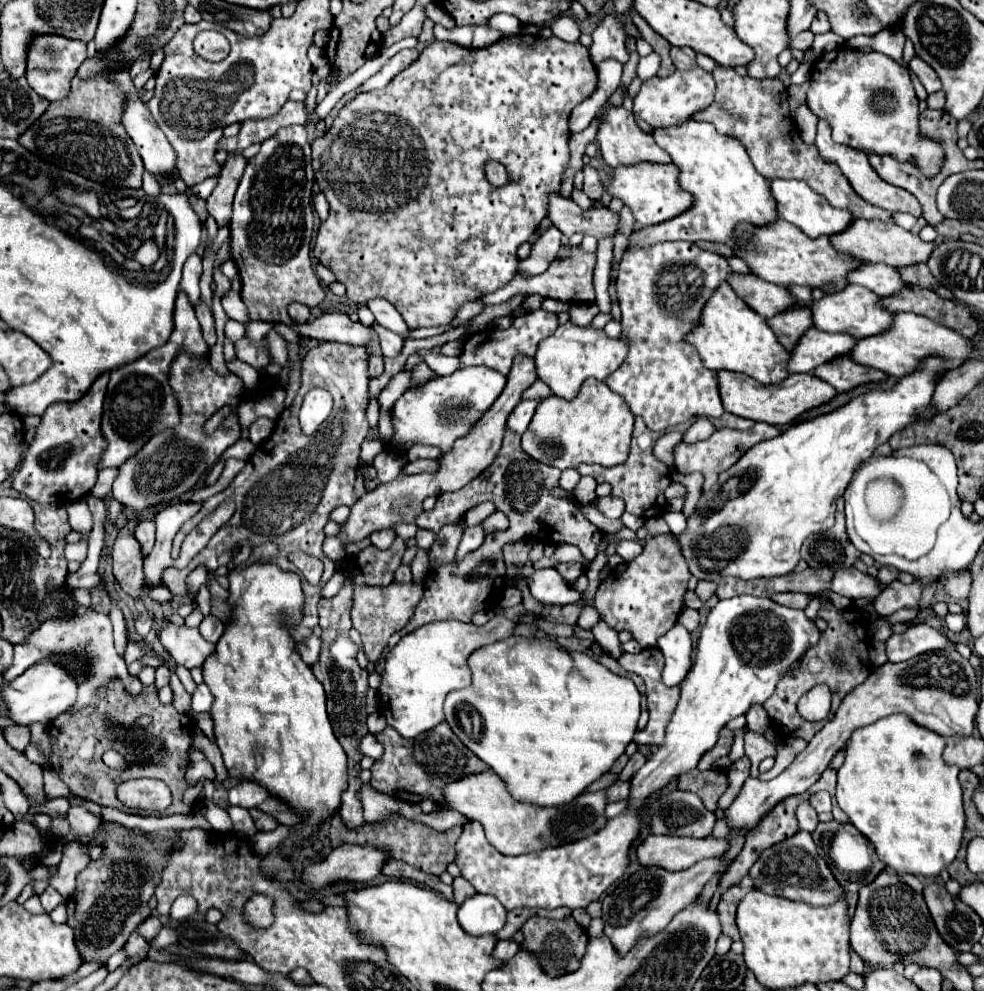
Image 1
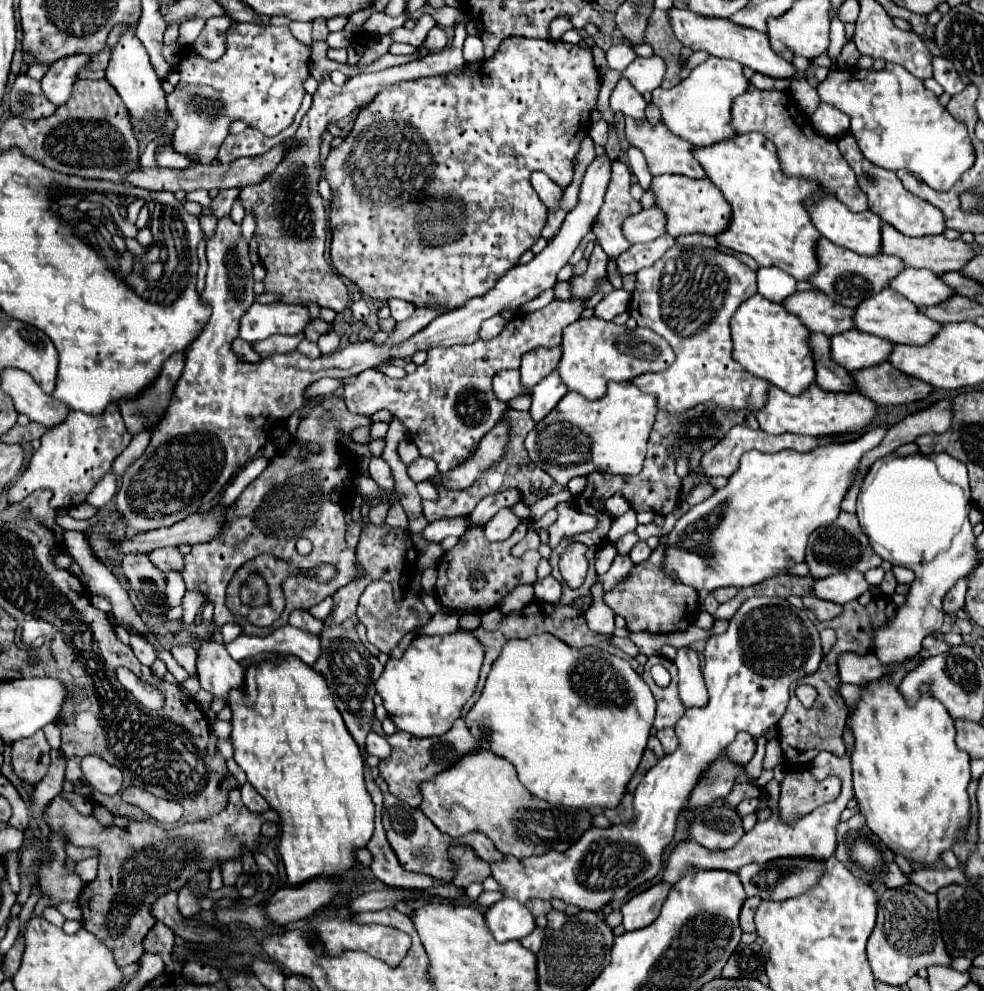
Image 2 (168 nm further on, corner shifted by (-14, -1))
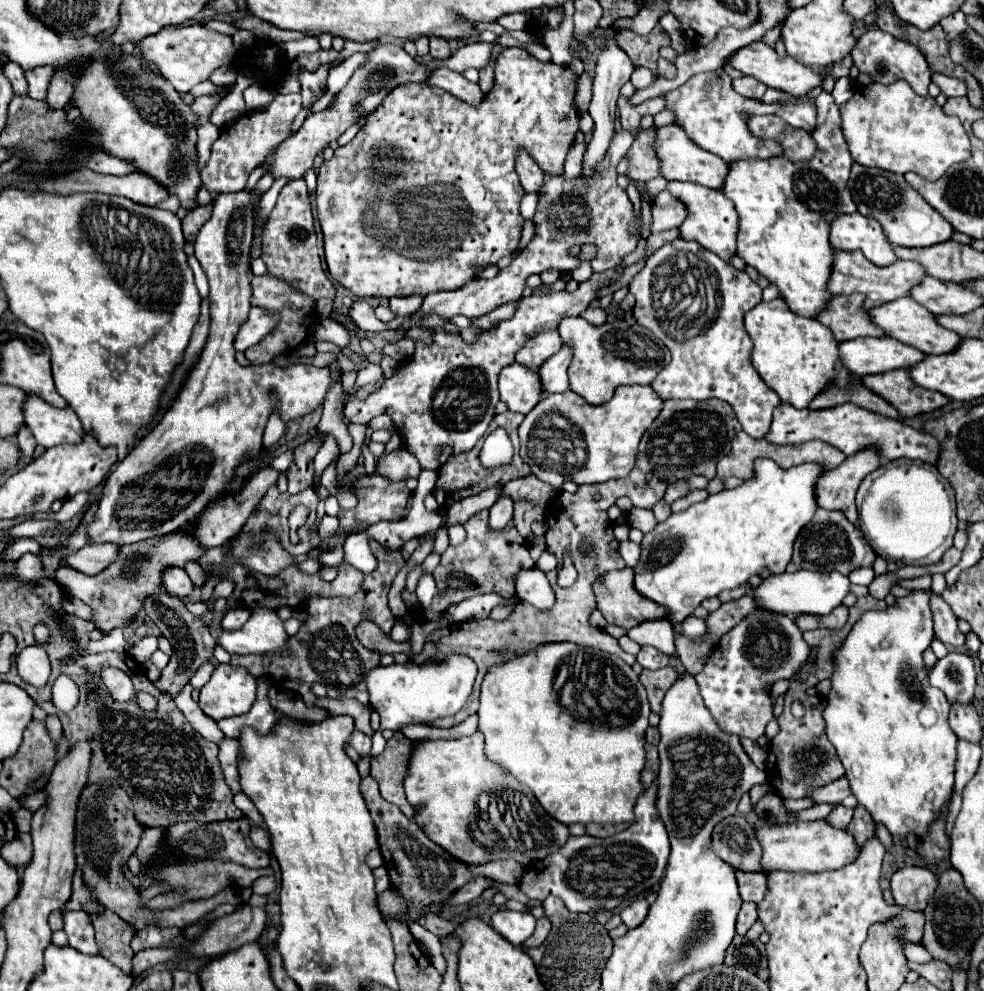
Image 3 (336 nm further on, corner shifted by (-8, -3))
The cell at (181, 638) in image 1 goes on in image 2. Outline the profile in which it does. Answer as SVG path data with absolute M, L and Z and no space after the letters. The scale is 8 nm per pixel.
M203 640L197 648L197 676L201 688L227 700L227 692L243 684L243 666L233 660L227 648L215 640Z

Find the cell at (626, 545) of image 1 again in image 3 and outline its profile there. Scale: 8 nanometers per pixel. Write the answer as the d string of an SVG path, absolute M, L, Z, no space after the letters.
M625 540L625 542L619 544L617 552L619 552L619 556L625 560L625 564L627 564L629 568L633 568L633 566L637 564L637 560L639 560L641 548L639 548L639 544L635 544L635 542L631 542L631 540Z

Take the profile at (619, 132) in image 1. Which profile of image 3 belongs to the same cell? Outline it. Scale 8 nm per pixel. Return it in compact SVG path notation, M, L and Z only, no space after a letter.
M671 124L657 128L657 140L655 140L655 152L661 158L661 176L667 180L679 180L679 182L695 182L713 190L721 190L725 184L725 178L729 174L729 162L721 160L719 156L713 156L711 152L697 148L689 140L689 136L683 132L681 126Z

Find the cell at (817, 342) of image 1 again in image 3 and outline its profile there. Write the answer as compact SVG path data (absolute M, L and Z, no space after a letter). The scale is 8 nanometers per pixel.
M891 336L841 342L839 356L843 364L859 378L867 374L883 374L899 368L909 370L925 358L921 350L901 344Z

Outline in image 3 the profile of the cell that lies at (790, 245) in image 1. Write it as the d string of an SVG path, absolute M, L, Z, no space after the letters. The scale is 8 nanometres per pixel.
M835 250L835 264L833 264L833 272L829 278L829 292L839 296L839 294L853 294L853 292L861 292L865 294L865 308L875 308L881 306L885 302L909 296L911 288L921 284L921 280L927 276L925 268L917 262L903 262L897 260L897 264L891 264L889 268L877 268L875 264L869 264L869 260L865 260L861 256L861 252L855 254L845 254L841 250Z

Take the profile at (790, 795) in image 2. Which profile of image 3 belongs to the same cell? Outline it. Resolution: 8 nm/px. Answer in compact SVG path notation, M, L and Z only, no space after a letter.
M839 778L831 784L827 784L825 788L819 788L817 792L811 794L811 798L821 804L821 802L841 802L843 798L851 796L851 788L849 788L849 782L845 778Z

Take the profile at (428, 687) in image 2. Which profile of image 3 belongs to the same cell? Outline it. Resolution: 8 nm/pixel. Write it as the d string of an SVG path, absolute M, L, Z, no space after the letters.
M449 656L443 664L427 662L417 666L407 662L377 666L367 674L365 682L371 696L371 708L381 716L381 730L399 730L403 724L427 724L435 718L457 714L471 694L475 676L477 666L473 660L467 656Z

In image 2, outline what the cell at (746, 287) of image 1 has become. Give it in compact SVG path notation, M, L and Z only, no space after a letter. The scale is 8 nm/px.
M795 292L795 294L787 296L781 304L785 306L787 312L795 314L807 326L807 330L811 330L811 332L823 332L827 336L833 336L833 334L851 330L851 314L853 314L853 310L845 308L845 306L839 306L837 302L833 302L823 292Z

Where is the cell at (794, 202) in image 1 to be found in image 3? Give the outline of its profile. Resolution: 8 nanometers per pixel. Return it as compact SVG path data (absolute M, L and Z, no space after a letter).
M859 212L839 216L831 224L831 244L837 250L859 250L869 262L877 266L891 266L897 262L891 242L887 240L881 224L873 218L865 218Z

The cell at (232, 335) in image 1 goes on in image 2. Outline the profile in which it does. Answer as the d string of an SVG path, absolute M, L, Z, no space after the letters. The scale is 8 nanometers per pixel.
M251 304L240 319L239 337L257 342L273 334L301 334L313 322L303 306L291 304Z

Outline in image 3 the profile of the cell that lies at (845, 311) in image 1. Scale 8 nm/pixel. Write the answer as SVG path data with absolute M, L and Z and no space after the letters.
M909 296L905 300L893 300L893 304L881 304L873 310L869 310L869 314L873 316L873 322L877 326L881 326L881 330L887 336L893 336L903 344L919 348L925 354L951 354L961 344L961 338L955 332L951 332L947 328L941 328L937 318L925 306L917 304Z

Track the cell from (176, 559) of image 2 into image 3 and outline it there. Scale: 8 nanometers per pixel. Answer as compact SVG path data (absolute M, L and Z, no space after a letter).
M169 568L169 572L163 576L163 586L167 588L169 596L177 598L187 598L193 592L193 582L183 568Z

